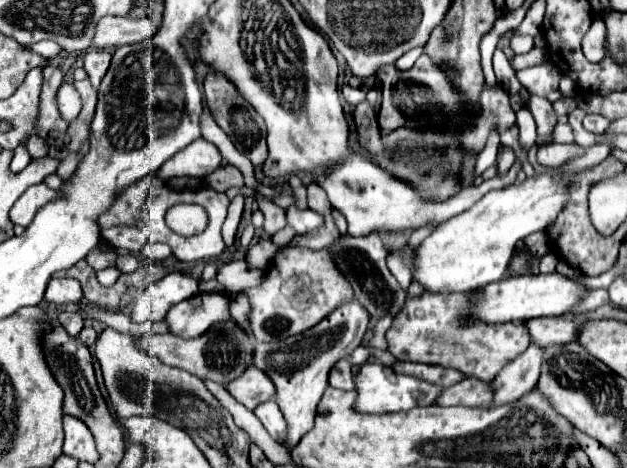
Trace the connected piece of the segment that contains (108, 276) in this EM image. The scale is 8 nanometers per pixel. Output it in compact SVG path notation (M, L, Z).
M115 266L113 268L105 268L105 270L97 272L96 276L99 278L99 284L101 286L111 286L119 278L119 270Z

